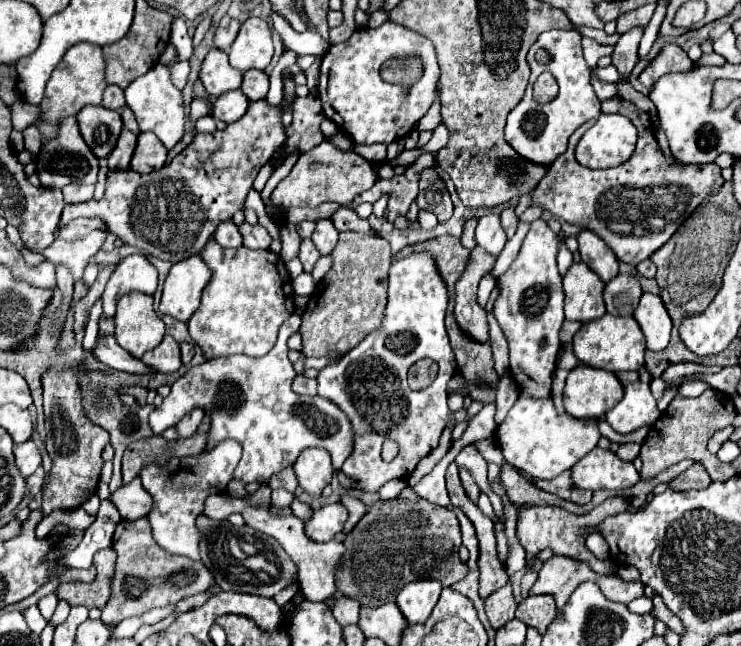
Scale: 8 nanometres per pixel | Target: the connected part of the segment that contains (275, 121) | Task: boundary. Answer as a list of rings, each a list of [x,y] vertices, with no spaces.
[[[267,100],[251,102],[241,120],[227,124],[225,130],[217,130],[213,134],[195,134],[193,142],[157,172],[109,172],[105,196],[101,200],[91,200],[85,204],[67,204],[61,214],[61,224],[67,224],[75,218],[99,218],[107,224],[107,230],[119,236],[125,244],[137,246],[161,260],[175,264],[179,260],[195,256],[205,246],[207,238],[213,234],[217,224],[229,220],[237,210],[241,210],[257,172],[287,138],[285,128],[281,124],[281,116],[281,106],[271,106]]]

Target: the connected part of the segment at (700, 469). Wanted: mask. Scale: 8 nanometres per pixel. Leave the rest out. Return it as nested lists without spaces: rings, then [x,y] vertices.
[[[693,464],[689,470],[679,474],[675,480],[669,482],[669,488],[673,490],[691,490],[691,488],[705,488],[711,484],[711,476],[707,474],[703,464]]]

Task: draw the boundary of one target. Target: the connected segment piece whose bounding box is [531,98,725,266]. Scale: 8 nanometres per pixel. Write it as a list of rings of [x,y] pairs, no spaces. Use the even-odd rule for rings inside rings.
[[[609,98],[601,104],[601,110],[621,112],[635,124],[639,130],[639,142],[633,156],[625,164],[607,170],[591,170],[581,166],[575,160],[575,146],[584,132],[596,122],[596,119],[589,120],[570,136],[567,152],[551,164],[539,186],[533,190],[531,206],[541,206],[569,224],[597,232],[613,248],[619,260],[635,266],[661,248],[687,220],[687,216],[691,216],[691,212],[707,196],[717,192],[725,180],[717,164],[671,166],[657,146],[649,114],[637,110],[631,102]]]

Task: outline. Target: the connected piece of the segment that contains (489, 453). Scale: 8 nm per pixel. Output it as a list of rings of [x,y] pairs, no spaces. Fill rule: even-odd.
[[[493,438],[477,441],[475,446],[487,463],[495,462],[499,467],[503,465],[504,458],[500,446]]]

